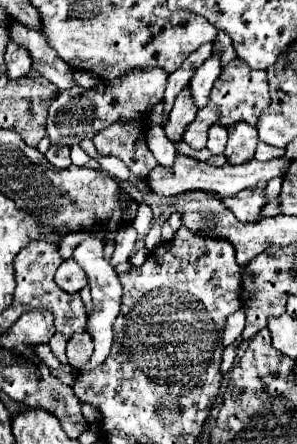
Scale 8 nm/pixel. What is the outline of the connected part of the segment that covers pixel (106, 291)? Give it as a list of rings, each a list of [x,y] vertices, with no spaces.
[[[86,238],[74,248],[74,254],[72,254],[72,258],[88,274],[88,286],[92,292],[92,312],[88,314],[88,320],[86,320],[86,332],[92,336],[96,350],[94,350],[90,364],[86,364],[86,368],[82,368],[82,370],[96,368],[110,354],[110,346],[112,346],[112,338],[114,338],[112,324],[114,324],[116,316],[120,314],[120,304],[122,304],[122,284],[118,280],[116,270],[110,266],[110,262],[106,262],[102,258],[102,248],[104,248],[104,242],[100,238]]]

